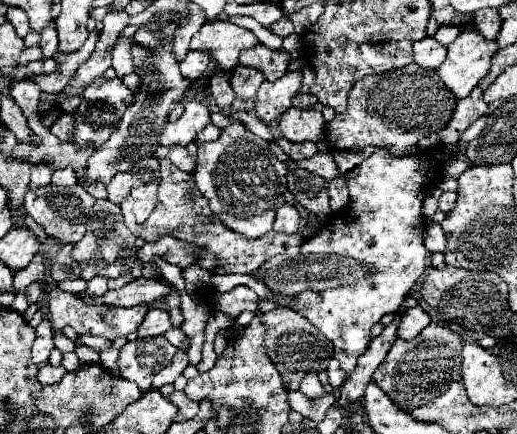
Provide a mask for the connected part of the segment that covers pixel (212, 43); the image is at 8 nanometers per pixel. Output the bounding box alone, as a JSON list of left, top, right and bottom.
[190,22,258,70]

